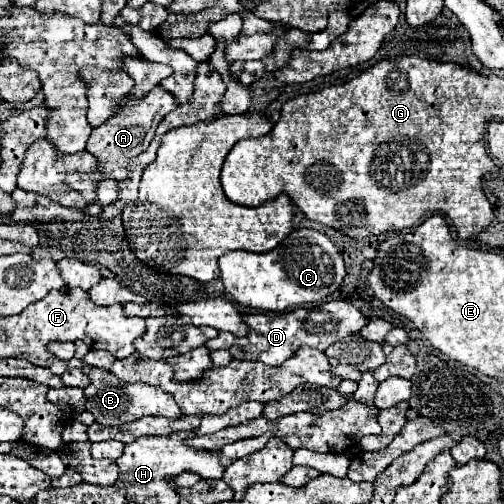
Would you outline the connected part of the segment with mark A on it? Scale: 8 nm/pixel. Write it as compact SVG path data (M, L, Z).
M154 88L154 90L148 92L148 96L142 102L128 104L122 112L110 116L106 124L94 128L92 134L90 134L90 138L88 138L86 150L92 156L98 158L98 164L100 164L102 170L110 172L116 180L124 180L128 176L128 170L126 170L128 162L132 162L138 154L142 154L142 152L148 150L158 124L176 106L178 106L178 102L174 100L174 96L170 92L166 92L164 88Z

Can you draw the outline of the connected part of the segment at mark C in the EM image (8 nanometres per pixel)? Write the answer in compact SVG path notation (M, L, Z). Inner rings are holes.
M296 228L286 236L286 244L278 248L254 254L254 252L226 252L220 256L220 278L224 282L224 294L236 304L246 308L258 308L266 312L294 310L302 304L324 302L346 274L344 260L330 238L318 230Z

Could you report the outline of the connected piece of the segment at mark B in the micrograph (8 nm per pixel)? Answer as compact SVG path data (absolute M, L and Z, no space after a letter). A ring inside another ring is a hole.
M84 368L86 376L90 378L90 386L84 388L86 394L86 410L94 414L96 422L102 426L116 426L124 422L138 420L142 416L166 416L166 418L180 418L182 412L178 410L178 404L174 402L172 394L166 394L158 390L156 386L148 384L126 384L120 378L116 378L112 372L100 370L100 368Z

